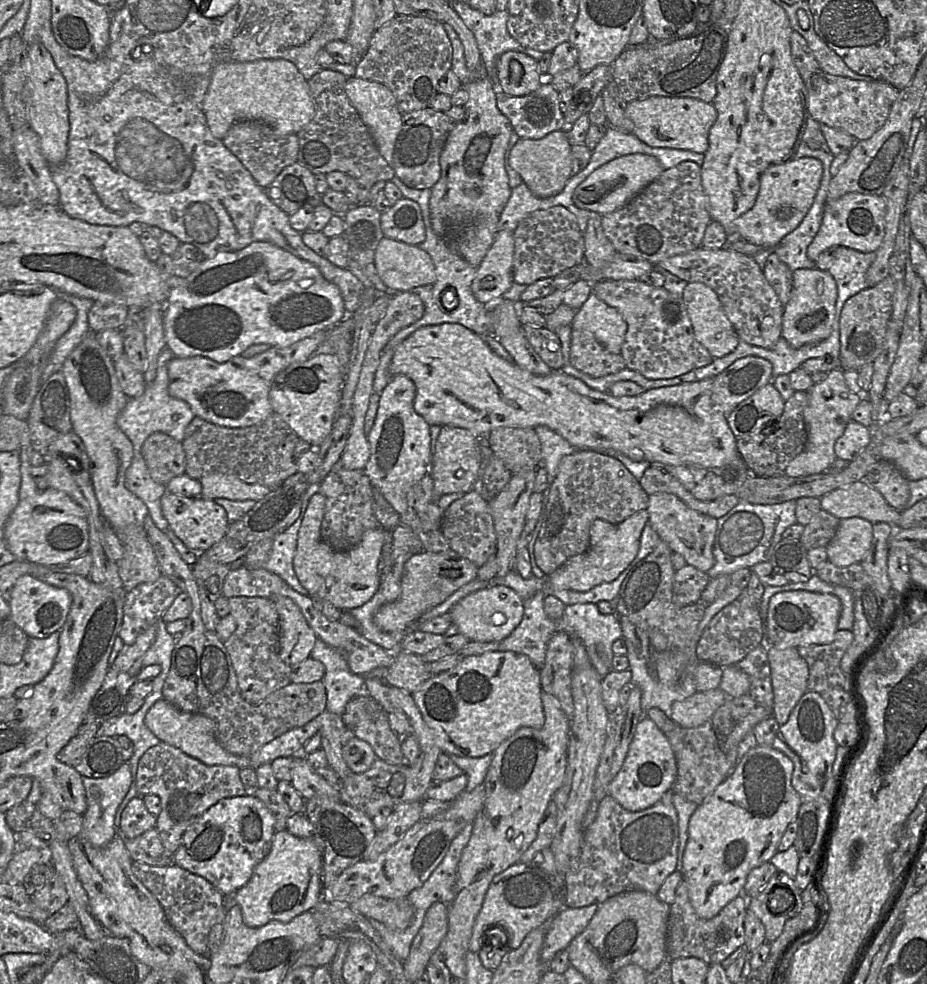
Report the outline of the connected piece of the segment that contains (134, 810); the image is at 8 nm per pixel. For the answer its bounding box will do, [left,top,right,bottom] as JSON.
[118,797,157,840]

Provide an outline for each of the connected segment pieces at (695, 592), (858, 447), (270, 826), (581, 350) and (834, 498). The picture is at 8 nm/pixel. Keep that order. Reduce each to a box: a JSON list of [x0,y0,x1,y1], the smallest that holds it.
[[673,565,710,607],[835,420,871,462],[172,794,275,897],[569,329,626,378],[821,481,901,527]]

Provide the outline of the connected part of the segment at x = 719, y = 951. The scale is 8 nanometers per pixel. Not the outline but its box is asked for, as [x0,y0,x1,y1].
[666,880,747,965]

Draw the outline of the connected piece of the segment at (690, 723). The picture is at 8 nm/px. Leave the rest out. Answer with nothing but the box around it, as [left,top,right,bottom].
[671,688,726,728]

